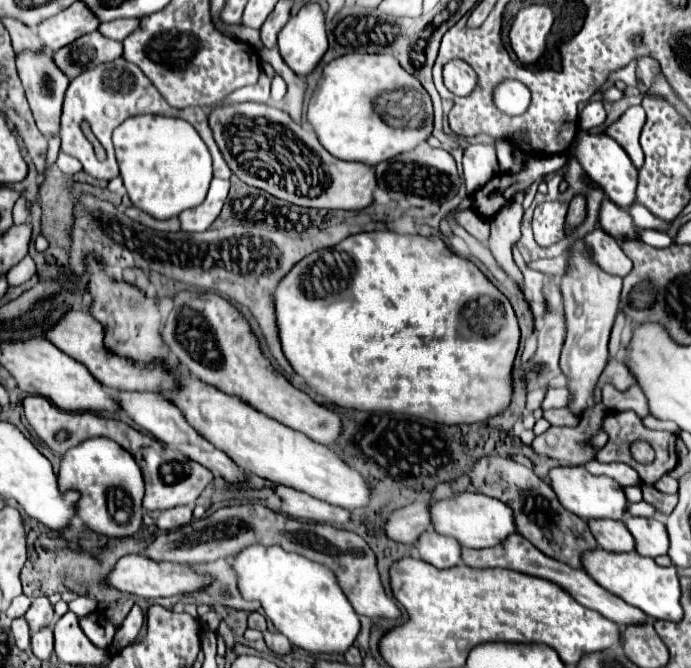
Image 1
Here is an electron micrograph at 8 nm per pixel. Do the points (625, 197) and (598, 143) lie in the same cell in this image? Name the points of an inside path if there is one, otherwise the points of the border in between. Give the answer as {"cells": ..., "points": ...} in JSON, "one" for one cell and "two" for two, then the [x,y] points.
{"cells":"one","points":[[626,194]]}

